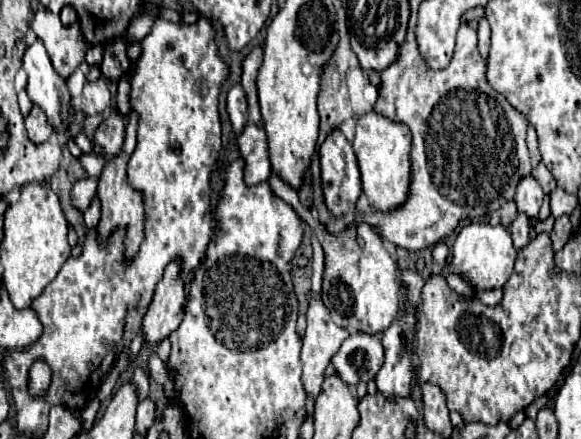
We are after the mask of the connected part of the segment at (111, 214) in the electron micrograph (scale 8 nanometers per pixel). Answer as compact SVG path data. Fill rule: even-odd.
M131 110L129 114L129 122L125 128L125 140L123 140L123 148L121 152L109 160L99 176L99 186L97 186L97 198L101 200L101 220L97 224L97 232L101 236L101 240L105 240L117 226L125 226L127 228L127 236L125 236L125 254L131 258L137 250L139 244L143 240L143 226L145 226L145 210L143 210L143 196L141 192L133 190L131 184L127 182L127 160L135 150L135 138L137 138L137 112Z

